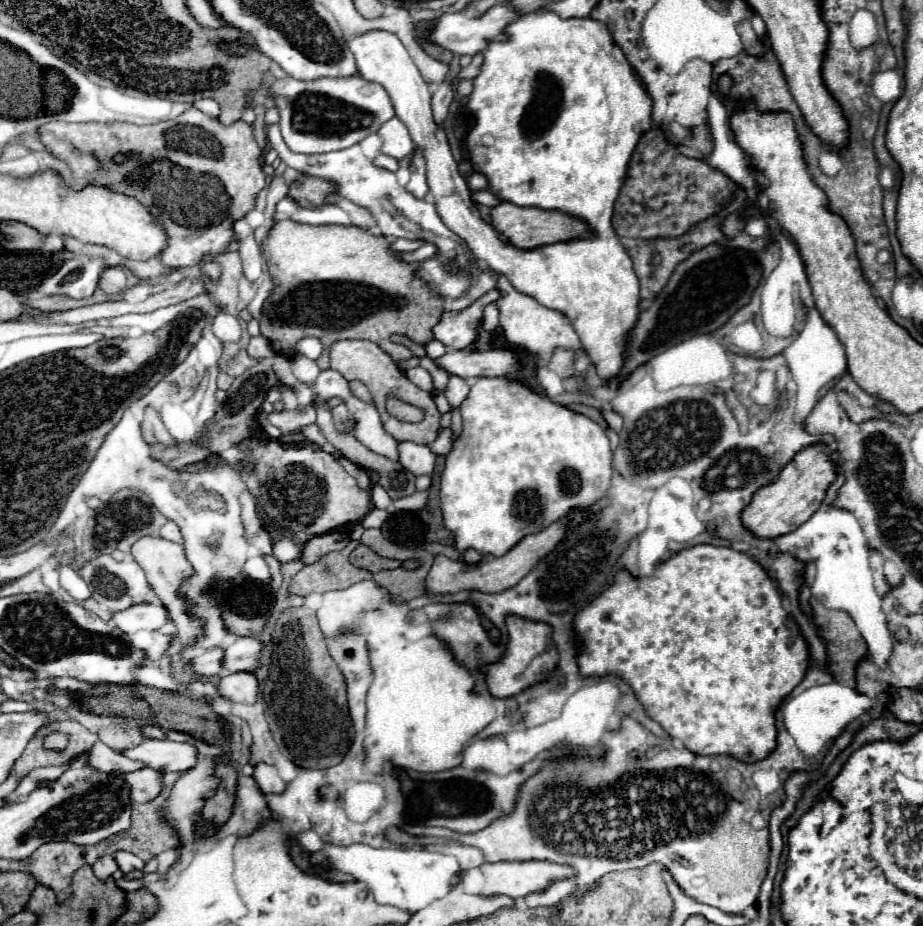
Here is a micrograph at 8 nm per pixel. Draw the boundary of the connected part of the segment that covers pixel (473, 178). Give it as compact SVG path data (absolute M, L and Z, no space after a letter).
M478 172L470 174L470 176L466 178L466 184L468 184L470 190L486 190L486 188L488 188L488 180L486 180L482 174L478 174Z

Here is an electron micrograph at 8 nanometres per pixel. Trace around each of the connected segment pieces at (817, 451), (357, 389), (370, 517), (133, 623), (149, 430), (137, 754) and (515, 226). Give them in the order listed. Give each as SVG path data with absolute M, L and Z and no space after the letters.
M822 444L808 446L806 450L798 452L780 470L774 482L754 492L750 504L740 514L742 524L758 538L778 538L778 536L794 532L800 524L804 524L814 514L814 510L818 510L826 494L826 488L836 480L834 466L836 464L832 456L828 454L828 448Z
M350 382L350 390L352 390L352 394L354 394L356 398L360 398L362 402L366 402L366 404L374 404L370 392L366 390L366 386L362 386L362 382Z
M372 508L366 518L362 520L362 526L364 528L380 528L388 518L388 512L386 510L380 510L380 508Z
M134 604L126 610L114 612L110 622L116 624L116 628L124 632L136 632L136 630L158 630L162 624L168 622L168 610L164 606L156 604Z
M146 408L146 414L144 414L144 422L142 422L142 434L148 442L162 442L162 444L174 444L174 438L168 434L168 430L164 428L158 412L152 408L148 410Z
M144 740L136 748L122 750L120 754L142 762L146 768L162 772L182 772L196 762L194 746L170 740Z
M500 202L500 204L492 206L490 216L492 216L490 224L494 226L494 230L504 234L512 246L526 248L526 250L542 246L542 244L552 244L552 242L562 242L562 240L570 240L570 238L578 238L578 236L588 236L588 228L582 222L578 222L572 216L562 214L562 212L522 208L522 206L514 206L510 202Z

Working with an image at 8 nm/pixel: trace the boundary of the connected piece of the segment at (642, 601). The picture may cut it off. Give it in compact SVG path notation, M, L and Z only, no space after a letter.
M710 544L694 546L688 550L682 550L680 554L672 556L670 560L662 562L654 568L654 574L648 578L632 578L628 572L618 572L614 584L604 590L590 606L586 606L576 616L576 630L580 640L586 644L582 656L578 658L578 666L582 676L594 676L594 674L618 674L624 678L636 692L638 700L646 708L648 716L662 724L666 734L670 738L682 740L688 750L694 754L734 754L736 758L766 758L776 748L776 726L774 726L774 710L776 706L788 696L794 686L798 686L806 674L808 666L808 646L794 624L794 620L786 614L782 608L782 596L766 570L752 560L748 554L738 552L734 548L718 548Z

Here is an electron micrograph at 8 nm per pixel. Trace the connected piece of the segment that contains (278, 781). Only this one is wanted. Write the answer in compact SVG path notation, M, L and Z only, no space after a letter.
M258 762L254 764L254 774L252 778L258 782L260 790L266 792L266 794L280 794L284 790L284 782L282 778L278 776L278 770L276 766L272 764L266 764L266 762Z

